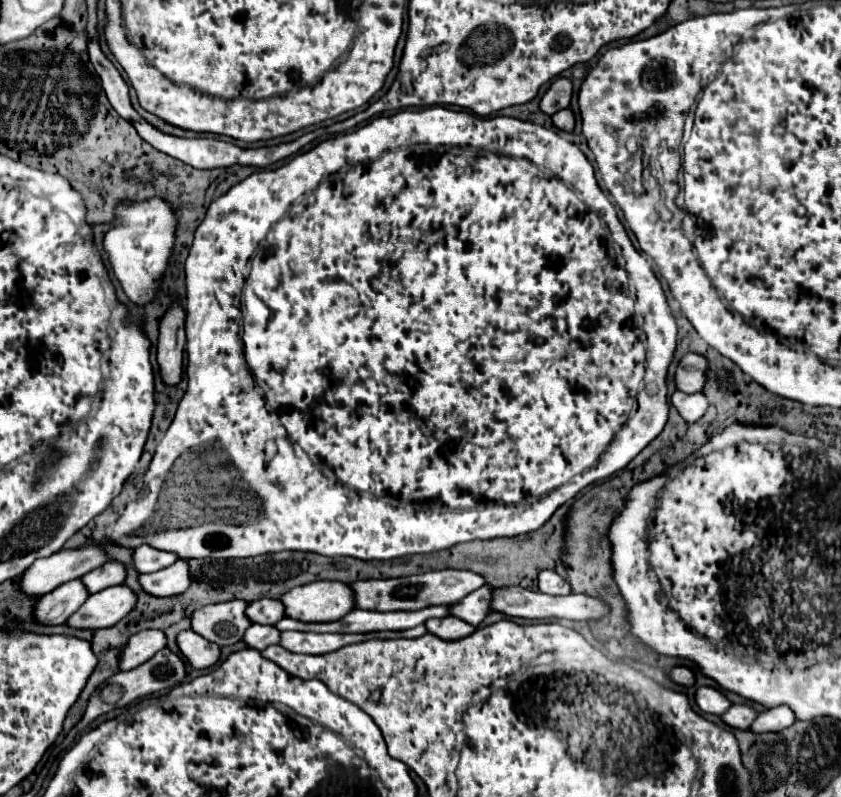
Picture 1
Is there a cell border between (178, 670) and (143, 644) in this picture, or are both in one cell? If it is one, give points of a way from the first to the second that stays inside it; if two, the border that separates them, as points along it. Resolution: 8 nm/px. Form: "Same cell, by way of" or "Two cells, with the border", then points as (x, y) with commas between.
Two cells, with the border (119, 671), (133, 670), (141, 666), (150, 658), (153, 658), (162, 648), (166, 647)

